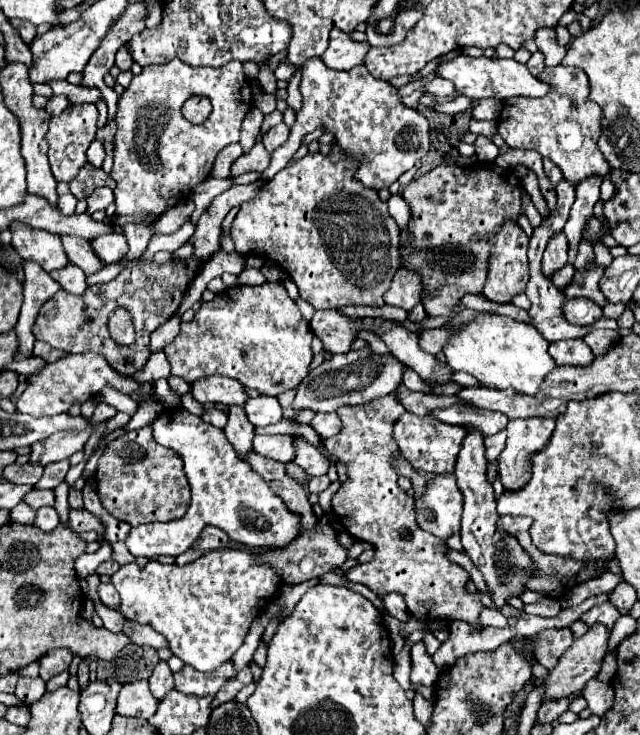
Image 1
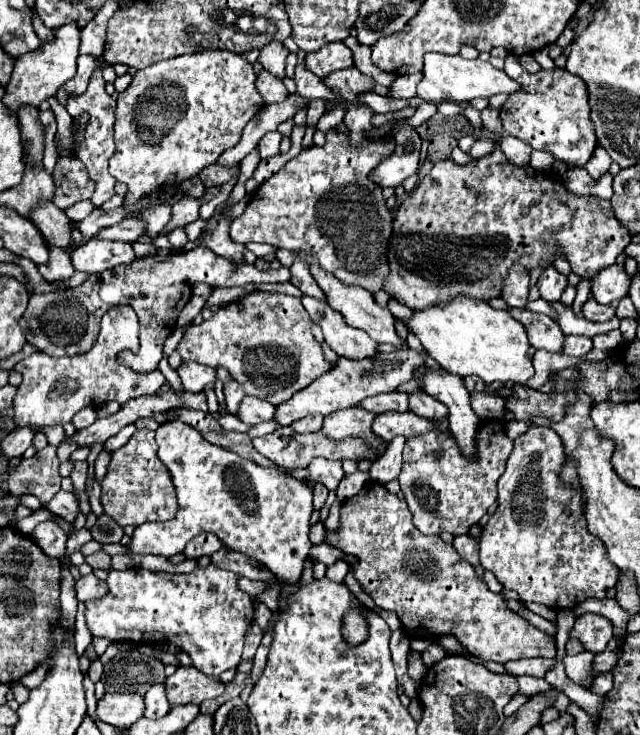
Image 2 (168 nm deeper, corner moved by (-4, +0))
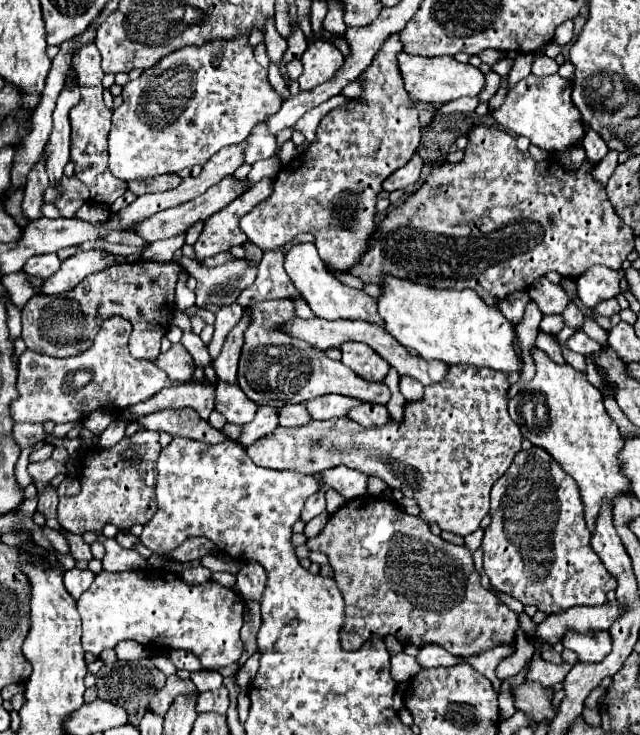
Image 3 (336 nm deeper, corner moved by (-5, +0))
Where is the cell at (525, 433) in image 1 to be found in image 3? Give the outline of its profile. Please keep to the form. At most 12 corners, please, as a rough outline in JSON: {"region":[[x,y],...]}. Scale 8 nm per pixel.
{"region":[[532,446],[490,492],[490,584],[544,614],[604,604],[576,482]]}

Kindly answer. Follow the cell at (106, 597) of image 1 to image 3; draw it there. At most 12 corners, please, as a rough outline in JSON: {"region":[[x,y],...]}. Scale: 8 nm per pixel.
{"region":[[72,568],[64,574],[64,586],[72,598],[94,582],[94,574]]}

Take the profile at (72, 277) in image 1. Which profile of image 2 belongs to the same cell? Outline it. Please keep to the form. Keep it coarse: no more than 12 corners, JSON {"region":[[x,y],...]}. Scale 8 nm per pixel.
{"region":[[51,248],[49,262],[39,272],[49,282],[75,274],[71,258]]}

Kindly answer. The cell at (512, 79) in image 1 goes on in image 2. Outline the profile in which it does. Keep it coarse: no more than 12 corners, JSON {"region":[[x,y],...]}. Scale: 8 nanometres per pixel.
{"region":[[425,54],[417,96],[469,102],[521,84],[491,62]]}

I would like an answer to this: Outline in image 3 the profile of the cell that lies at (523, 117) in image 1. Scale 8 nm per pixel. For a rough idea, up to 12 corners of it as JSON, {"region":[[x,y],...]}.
{"region":[[568,80],[510,88],[492,118],[534,146],[562,152],[584,138]]}

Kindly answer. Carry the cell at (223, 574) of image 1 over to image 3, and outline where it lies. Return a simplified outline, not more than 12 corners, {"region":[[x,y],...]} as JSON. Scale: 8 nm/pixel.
{"region":[[170,570],[96,574],[82,648],[238,662],[244,602]]}

